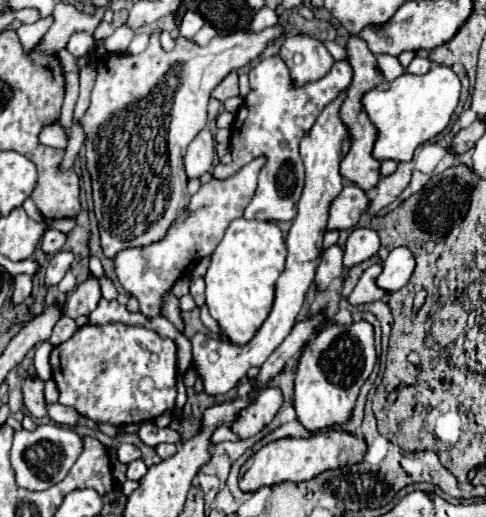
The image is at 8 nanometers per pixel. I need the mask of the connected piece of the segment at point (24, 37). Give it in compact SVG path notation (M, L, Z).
M51 16L49 18L41 18L41 20L37 20L35 24L25 24L25 26L21 26L19 30L17 30L17 36L19 36L19 42L21 42L21 46L23 46L23 52L31 52L39 42L41 42L41 38L45 36L45 32L49 30L49 26L51 26Z

